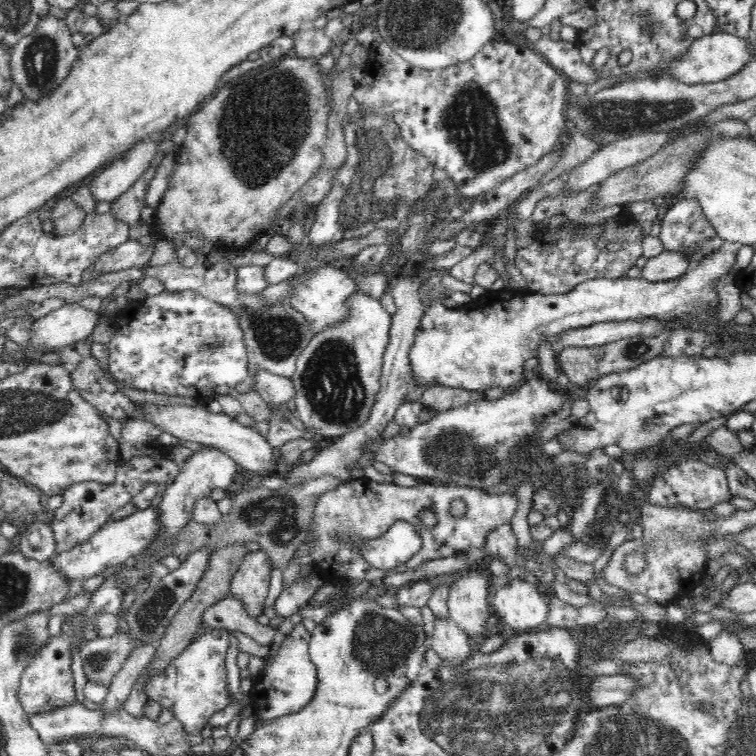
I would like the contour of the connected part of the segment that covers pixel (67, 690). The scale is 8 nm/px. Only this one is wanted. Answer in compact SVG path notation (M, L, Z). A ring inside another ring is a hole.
M62 634L60 639L50 639L47 645L32 657L33 661L30 661L24 670L18 689L19 701L27 714L52 711L70 705L70 702L76 700L70 664L72 664L72 647L79 648L78 639L80 638L80 635L76 635L72 639L66 634Z

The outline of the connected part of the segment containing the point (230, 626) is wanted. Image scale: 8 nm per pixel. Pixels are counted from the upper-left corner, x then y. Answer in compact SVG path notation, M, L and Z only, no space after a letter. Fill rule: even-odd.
M232 596L225 597L213 607L207 608L203 614L203 622L211 629L238 630L258 644L270 646L275 637L274 629L269 624L258 623L257 619L248 616L242 603Z

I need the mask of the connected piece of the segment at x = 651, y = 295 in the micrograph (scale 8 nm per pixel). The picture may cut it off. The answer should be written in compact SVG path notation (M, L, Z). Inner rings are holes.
M716 252L694 271L672 282L647 282L641 278L594 278L578 284L567 294L539 294L504 288L487 292L468 304L431 304L425 308L422 319L414 332L408 359L412 368L412 386L448 386L468 391L485 392L488 388L500 387L511 391L525 382L525 362L538 354L542 341L551 346L559 343L561 336L577 328L586 328L601 322L643 320L646 318L674 319L683 315L702 315L707 307L719 302L715 283L733 271L737 252Z

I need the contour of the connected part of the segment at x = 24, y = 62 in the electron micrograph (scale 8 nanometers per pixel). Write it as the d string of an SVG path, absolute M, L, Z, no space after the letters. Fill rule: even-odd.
M48 13L38 22L31 35L20 39L10 49L11 61L9 65L12 78L28 100L40 100L40 98L48 96L68 76L70 66L74 64L78 56L78 49L72 43L68 23L68 20L56 18Z

